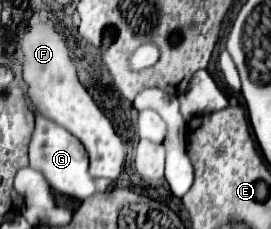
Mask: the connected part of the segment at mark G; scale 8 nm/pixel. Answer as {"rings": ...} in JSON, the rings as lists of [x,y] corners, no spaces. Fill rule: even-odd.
{"rings":[[[37,115],[37,119],[35,119],[35,133],[29,143],[29,161],[31,161],[33,169],[37,169],[45,175],[51,189],[55,189],[61,195],[83,201],[95,193],[95,179],[91,179],[89,171],[87,171],[89,157],[85,153],[85,147],[67,129],[45,119],[43,115]]]}

